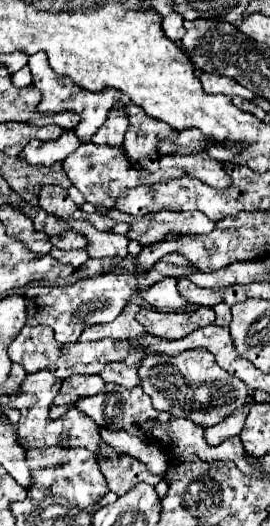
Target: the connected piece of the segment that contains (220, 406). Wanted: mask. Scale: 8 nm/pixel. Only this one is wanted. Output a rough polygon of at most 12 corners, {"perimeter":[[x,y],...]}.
{"perimeter":[[205,349],[147,355],[155,407],[201,427],[245,407],[245,383]]}

